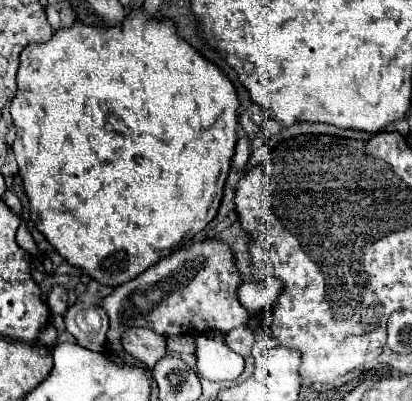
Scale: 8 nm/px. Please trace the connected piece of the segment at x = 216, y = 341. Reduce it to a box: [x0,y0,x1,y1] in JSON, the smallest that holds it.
[195,331,243,381]

